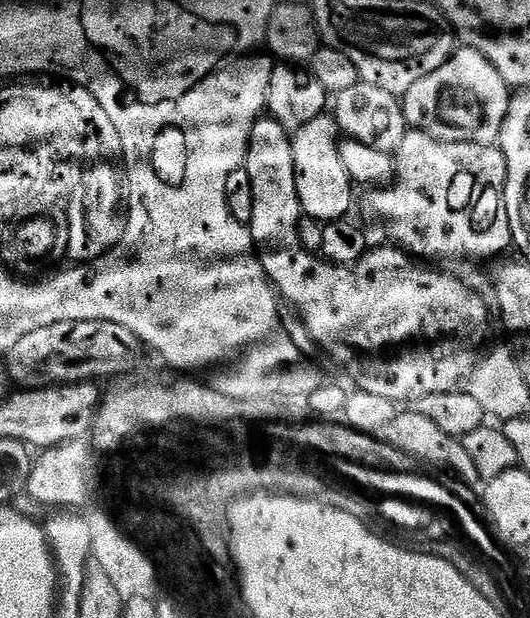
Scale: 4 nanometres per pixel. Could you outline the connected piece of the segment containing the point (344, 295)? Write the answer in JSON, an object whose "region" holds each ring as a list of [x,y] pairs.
{"region":[[[255,154],[248,155],[247,163],[245,165],[245,175],[248,178],[248,182],[250,182],[252,186],[252,218],[249,223],[249,227],[251,229],[251,237],[253,238],[253,242],[255,243],[255,250],[258,255],[259,261],[261,262],[261,266],[265,270],[267,279],[270,280],[271,286],[275,289],[276,293],[278,293],[278,295],[282,297],[284,301],[286,301],[285,299],[287,299],[288,302],[291,303],[293,307],[295,307],[295,309],[293,309],[294,315],[303,321],[303,324],[307,328],[307,332],[311,336],[312,340],[314,340],[314,343],[318,345],[319,348],[320,346],[323,347],[324,350],[327,351],[328,354],[331,355],[332,358],[335,359],[336,362],[339,363],[345,371],[347,371],[348,378],[351,379],[353,383],[355,383],[354,387],[358,389],[358,391],[369,394],[373,398],[385,398],[389,402],[393,402],[394,404],[396,404],[396,406],[407,406],[410,405],[407,404],[410,402],[410,400],[422,402],[425,399],[429,399],[431,396],[445,395],[448,392],[454,392],[460,386],[466,385],[468,383],[470,376],[473,374],[476,366],[479,364],[481,353],[484,351],[485,345],[483,346],[483,343],[485,343],[487,340],[487,323],[489,323],[491,320],[490,314],[487,313],[486,302],[483,301],[482,298],[479,297],[473,289],[466,288],[466,286],[463,285],[462,282],[459,280],[450,280],[450,278],[447,276],[441,276],[437,272],[430,272],[430,270],[427,269],[427,266],[419,266],[423,268],[414,268],[414,266],[410,264],[410,262],[412,263],[412,261],[408,259],[406,255],[400,254],[400,251],[393,246],[390,246],[391,248],[379,248],[376,250],[376,252],[368,251],[366,255],[364,255],[362,259],[360,259],[359,263],[354,265],[354,267],[336,266],[328,262],[326,259],[320,258],[318,255],[309,253],[304,250],[303,243],[301,242],[301,238],[299,237],[299,221],[301,219],[301,209],[299,206],[299,199],[297,198],[297,178],[295,177],[293,158],[289,154],[283,154],[283,156],[255,156]]]}

